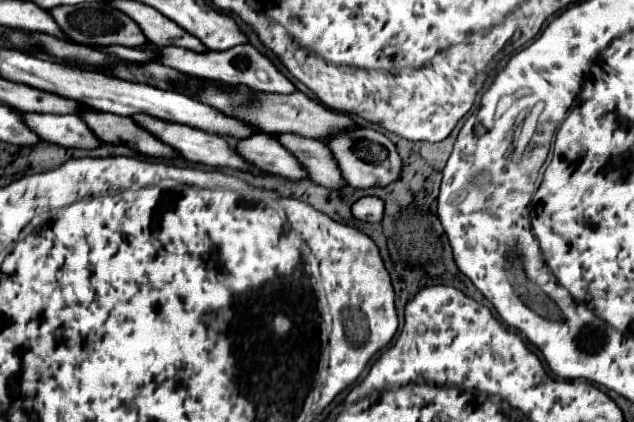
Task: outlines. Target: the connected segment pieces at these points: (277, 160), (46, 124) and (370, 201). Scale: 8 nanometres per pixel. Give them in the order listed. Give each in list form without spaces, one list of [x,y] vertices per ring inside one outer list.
[[[256,130],[246,138],[226,138],[232,140],[238,154],[252,166],[256,166],[262,172],[268,174],[282,174],[286,178],[306,178],[306,172],[302,170],[302,166],[296,164],[294,156],[282,148],[282,144],[278,144],[276,138],[272,138],[270,134]]]
[[[20,112],[22,122],[42,140],[64,148],[96,148],[100,140],[74,114]]]
[[[362,196],[352,204],[352,216],[364,222],[380,222],[384,214],[384,202],[378,196]]]

